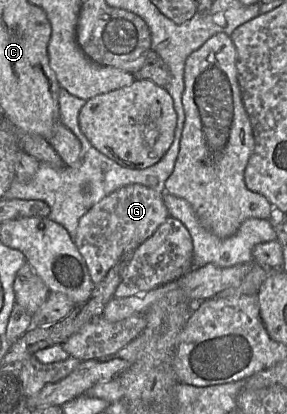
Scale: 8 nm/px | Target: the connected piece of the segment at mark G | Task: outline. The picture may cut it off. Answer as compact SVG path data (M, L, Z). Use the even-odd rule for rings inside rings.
M141 184L126 185L104 197L80 218L73 241L94 285L103 280L124 253L136 249L165 222L169 213L162 195Z

